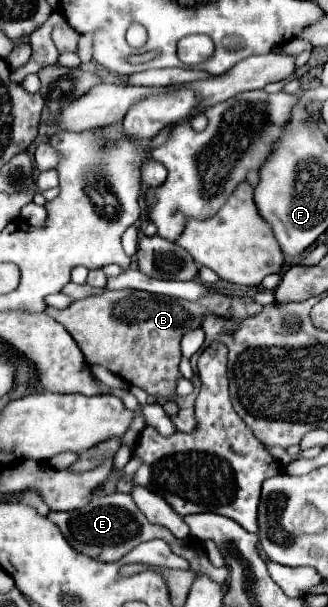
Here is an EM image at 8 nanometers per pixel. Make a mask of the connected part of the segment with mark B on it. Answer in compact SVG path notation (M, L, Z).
M104 290L100 296L76 300L64 310L48 306L46 314L70 332L88 364L100 364L128 384L150 394L156 392L160 398L168 398L174 396L176 380L180 376L180 338L184 332L200 326L202 314L212 312L218 316L234 314L234 318L248 318L260 310L262 304L252 298L224 296L216 292L206 294L206 298L198 298L198 302L186 302L140 290Z

